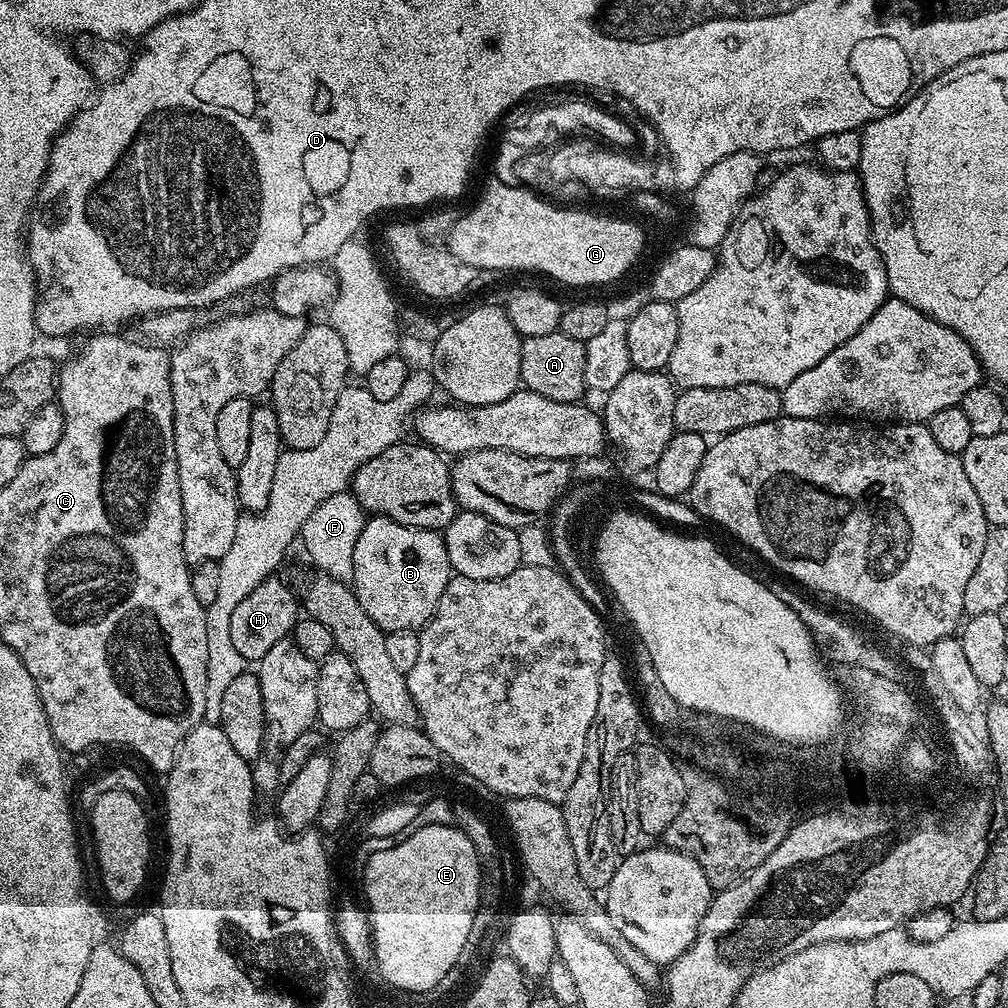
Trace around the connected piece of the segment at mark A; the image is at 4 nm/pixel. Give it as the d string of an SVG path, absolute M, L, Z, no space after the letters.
M562 331L523 337L520 346L520 379L523 387L554 402L577 403L586 392L585 341L570 338Z

